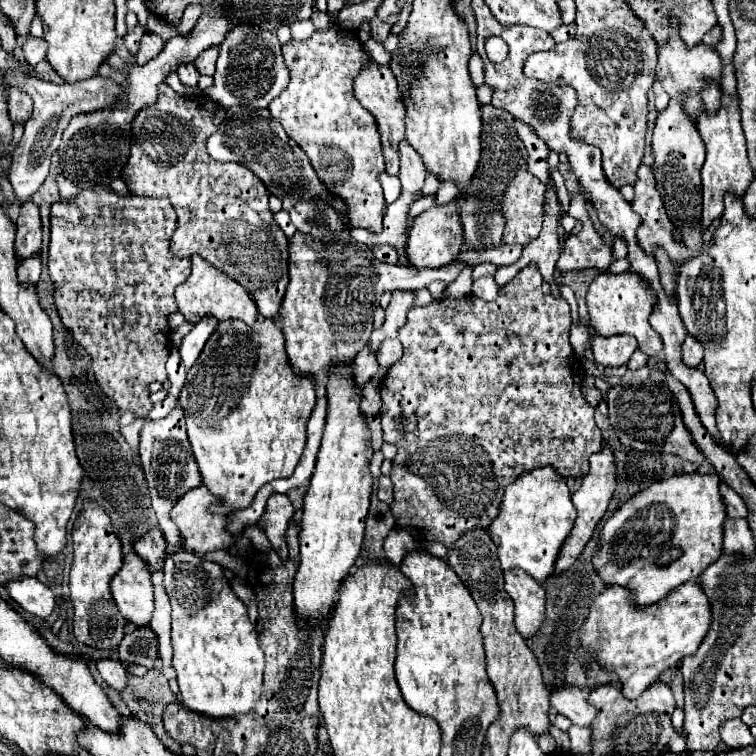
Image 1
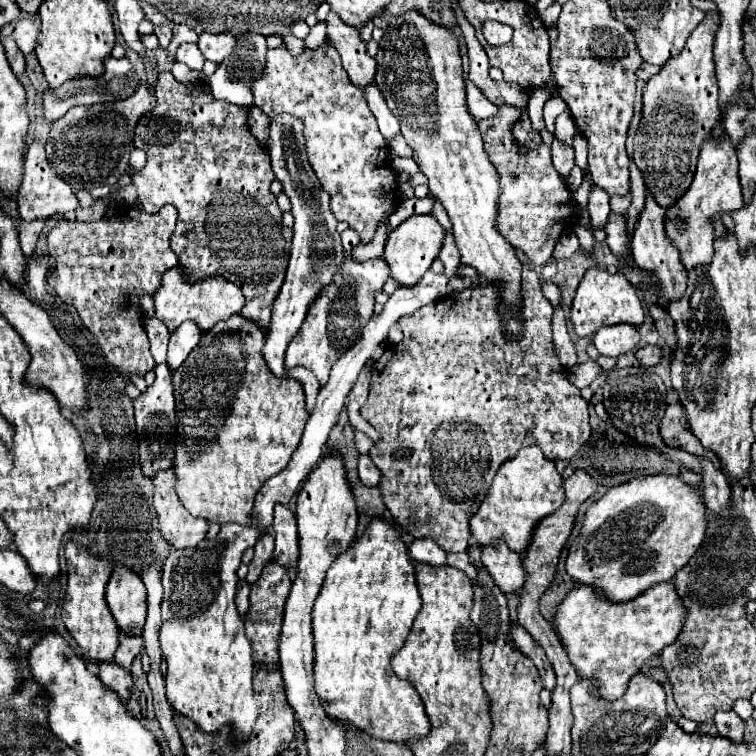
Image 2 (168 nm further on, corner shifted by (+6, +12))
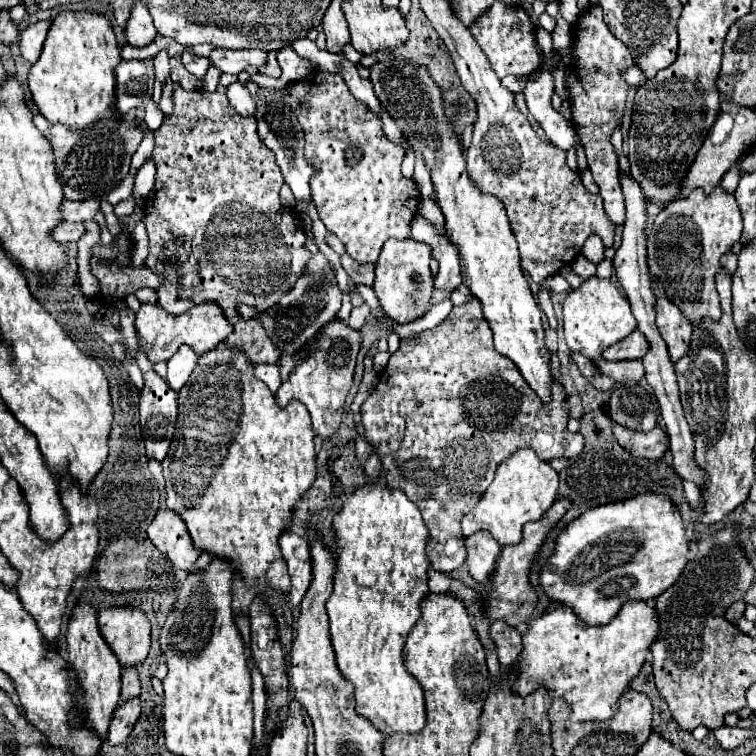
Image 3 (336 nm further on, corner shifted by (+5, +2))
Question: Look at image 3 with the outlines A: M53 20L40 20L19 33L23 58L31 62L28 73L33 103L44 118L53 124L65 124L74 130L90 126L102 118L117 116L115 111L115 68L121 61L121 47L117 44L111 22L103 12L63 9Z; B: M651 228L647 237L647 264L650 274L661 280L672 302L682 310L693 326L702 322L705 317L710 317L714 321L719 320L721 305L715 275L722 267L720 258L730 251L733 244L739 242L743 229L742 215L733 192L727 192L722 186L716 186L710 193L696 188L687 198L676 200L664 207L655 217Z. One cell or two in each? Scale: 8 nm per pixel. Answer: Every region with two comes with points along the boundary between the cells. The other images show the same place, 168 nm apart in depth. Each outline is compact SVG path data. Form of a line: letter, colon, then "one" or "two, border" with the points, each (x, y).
A: two, border (51, 20), (39, 56), (33, 63)
B: one

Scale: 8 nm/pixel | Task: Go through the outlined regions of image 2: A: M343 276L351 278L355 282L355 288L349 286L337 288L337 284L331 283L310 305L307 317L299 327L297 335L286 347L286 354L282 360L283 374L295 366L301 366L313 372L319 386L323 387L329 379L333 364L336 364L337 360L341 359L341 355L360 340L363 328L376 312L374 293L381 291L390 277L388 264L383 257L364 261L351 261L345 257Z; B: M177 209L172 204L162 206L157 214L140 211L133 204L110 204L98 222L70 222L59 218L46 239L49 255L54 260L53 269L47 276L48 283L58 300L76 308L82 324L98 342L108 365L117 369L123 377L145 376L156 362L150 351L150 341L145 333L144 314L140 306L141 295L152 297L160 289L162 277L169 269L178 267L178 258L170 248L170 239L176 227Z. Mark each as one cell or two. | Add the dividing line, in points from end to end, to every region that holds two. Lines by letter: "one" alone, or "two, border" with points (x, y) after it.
A: one
B: one

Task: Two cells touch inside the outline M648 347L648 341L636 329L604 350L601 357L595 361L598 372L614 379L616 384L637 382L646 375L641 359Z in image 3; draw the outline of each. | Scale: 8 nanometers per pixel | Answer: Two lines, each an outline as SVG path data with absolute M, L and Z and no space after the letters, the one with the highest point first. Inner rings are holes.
M636 329L635 332L630 333L623 340L615 342L614 345L606 348L601 357L607 362L641 360L646 354L648 347L648 341Z
M600 357L595 361L598 372L614 379L616 384L628 384L645 378L646 372L641 360L607 362Z

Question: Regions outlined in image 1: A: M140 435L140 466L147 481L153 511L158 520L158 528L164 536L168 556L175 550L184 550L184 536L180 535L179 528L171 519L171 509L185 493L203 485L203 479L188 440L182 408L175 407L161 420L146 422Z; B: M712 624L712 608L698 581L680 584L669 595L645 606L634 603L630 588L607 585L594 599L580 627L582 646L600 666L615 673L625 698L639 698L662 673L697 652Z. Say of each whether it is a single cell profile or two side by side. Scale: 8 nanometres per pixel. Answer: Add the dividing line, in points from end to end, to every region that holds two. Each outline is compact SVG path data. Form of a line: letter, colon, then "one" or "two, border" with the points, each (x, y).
A: one
B: one

